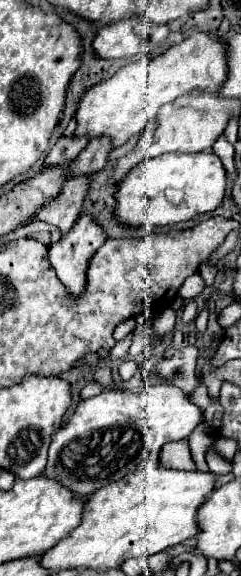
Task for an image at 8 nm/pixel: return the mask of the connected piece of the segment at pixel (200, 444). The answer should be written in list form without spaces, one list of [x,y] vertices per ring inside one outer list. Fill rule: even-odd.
[[[200,424],[188,437],[191,454],[199,471],[209,471],[205,454],[214,439],[211,437],[211,434],[211,430],[209,427],[206,427],[206,424]]]

